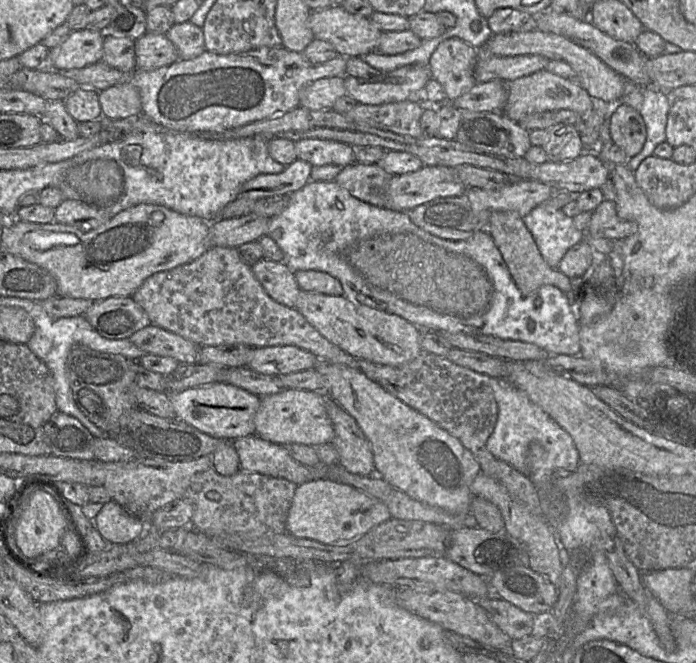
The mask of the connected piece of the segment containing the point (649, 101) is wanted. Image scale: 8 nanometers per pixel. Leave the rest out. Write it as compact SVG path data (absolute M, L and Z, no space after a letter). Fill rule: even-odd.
M627 81L621 101L636 109L644 119L647 137L642 150L628 159L626 165L635 172L640 163L654 155L656 146L666 141L669 105L667 91L653 86L641 86Z

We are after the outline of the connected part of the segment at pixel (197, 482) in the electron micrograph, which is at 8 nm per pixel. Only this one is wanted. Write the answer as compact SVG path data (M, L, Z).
M210 468L195 474L182 498L189 500L194 508L190 525L209 537L237 534L242 537L261 537L286 532L286 520L291 501L298 485L284 478L275 478L256 472L240 470L232 476L224 476Z

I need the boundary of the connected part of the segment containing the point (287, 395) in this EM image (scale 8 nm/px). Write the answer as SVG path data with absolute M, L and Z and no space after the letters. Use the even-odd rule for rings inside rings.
M282 389L261 397L260 406L254 417L254 434L281 445L300 443L314 446L331 443L334 428L327 414L324 398L324 392L299 389Z

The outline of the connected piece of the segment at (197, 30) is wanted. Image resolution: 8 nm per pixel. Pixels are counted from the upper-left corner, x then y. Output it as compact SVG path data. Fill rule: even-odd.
M190 21L173 24L165 35L174 45L179 59L192 59L206 50L202 27Z

